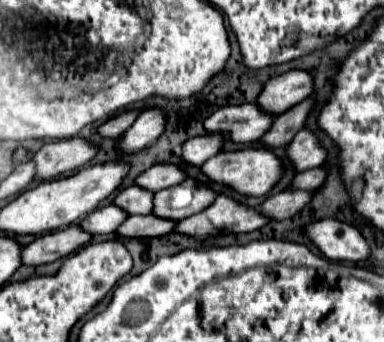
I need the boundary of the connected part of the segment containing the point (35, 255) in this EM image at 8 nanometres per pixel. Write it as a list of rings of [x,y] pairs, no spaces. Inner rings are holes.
[[[79,226],[65,228],[61,232],[51,232],[35,238],[31,244],[27,244],[21,252],[21,264],[25,266],[39,266],[55,262],[57,258],[65,258],[85,244],[89,244],[91,234],[83,232]]]

